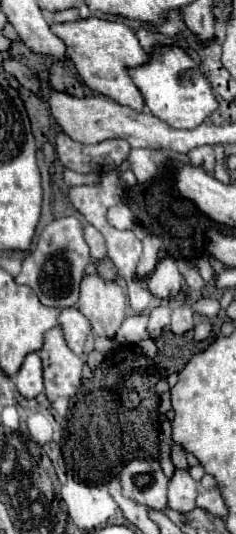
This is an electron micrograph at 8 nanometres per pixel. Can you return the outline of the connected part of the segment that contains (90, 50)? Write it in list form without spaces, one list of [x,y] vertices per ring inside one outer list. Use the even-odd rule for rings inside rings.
[[[89,17],[71,23],[51,23],[51,31],[67,45],[67,55],[75,63],[75,69],[87,87],[111,97],[119,105],[127,105],[135,111],[143,111],[145,105],[143,97],[139,89],[133,85],[127,67],[143,65],[147,61],[147,53],[139,45],[139,39],[135,37],[131,27],[119,21]]]

